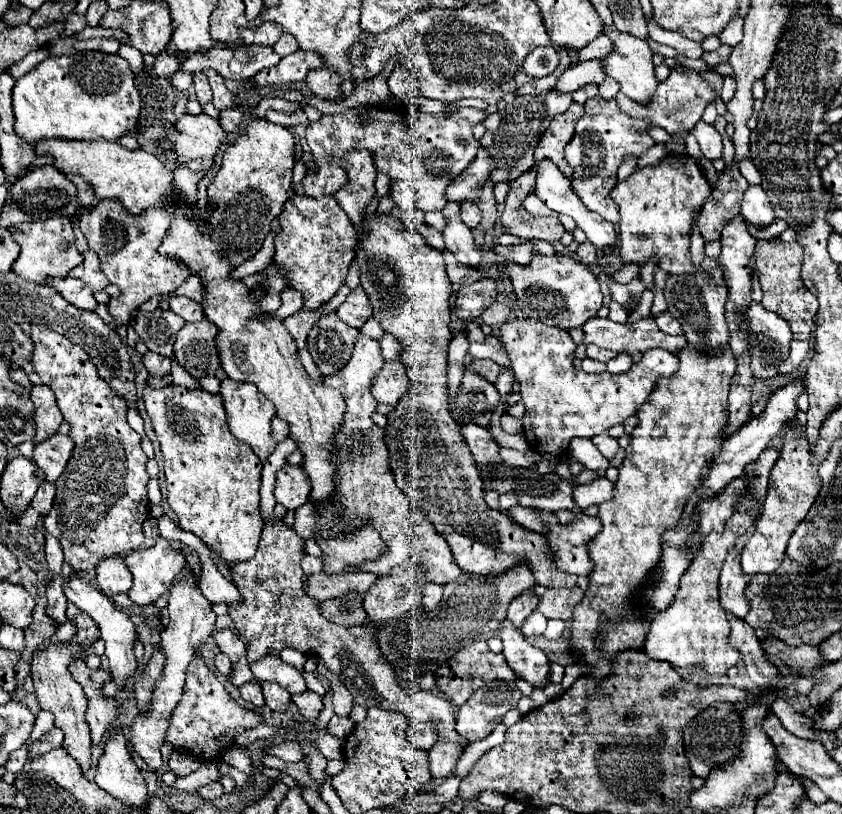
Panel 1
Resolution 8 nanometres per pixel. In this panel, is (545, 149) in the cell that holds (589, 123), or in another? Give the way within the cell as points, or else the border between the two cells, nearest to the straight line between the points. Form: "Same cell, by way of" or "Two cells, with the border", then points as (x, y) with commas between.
Two cells, with the border (568, 178), (572, 176), (572, 169), (564, 158), (564, 148), (574, 137), (577, 121), (585, 112), (583, 105)

